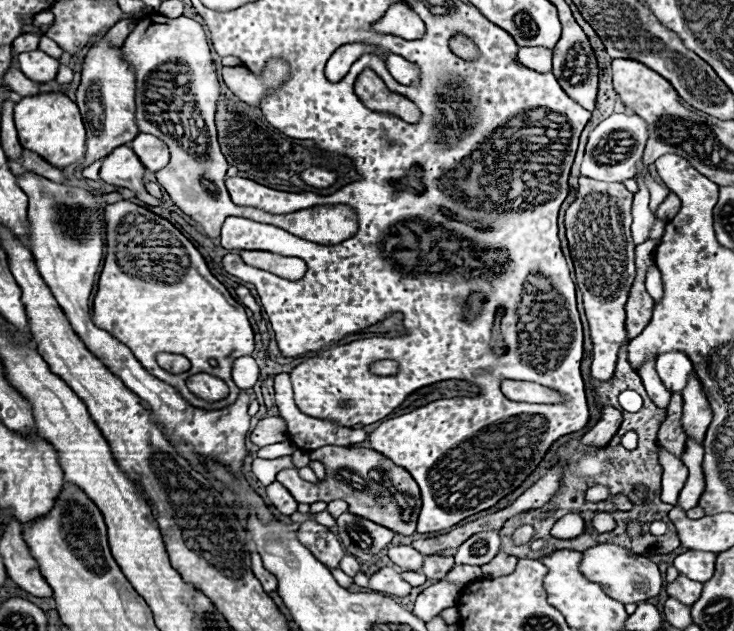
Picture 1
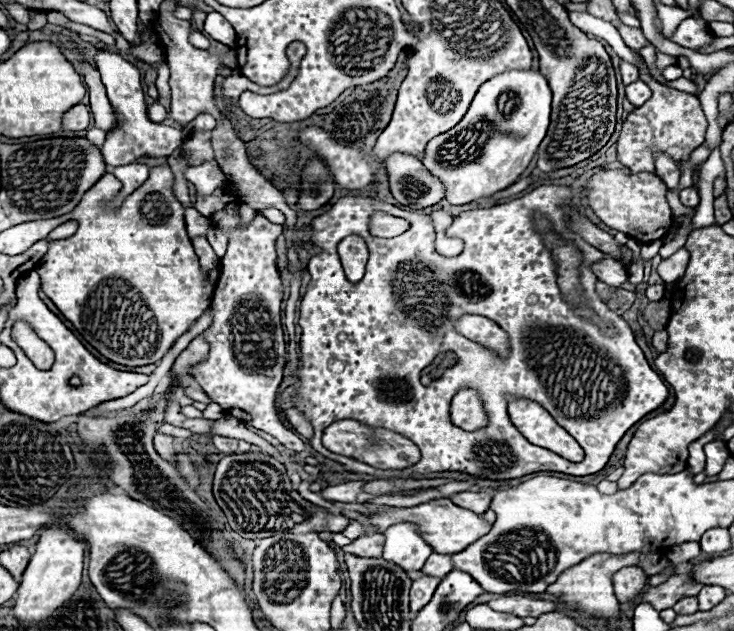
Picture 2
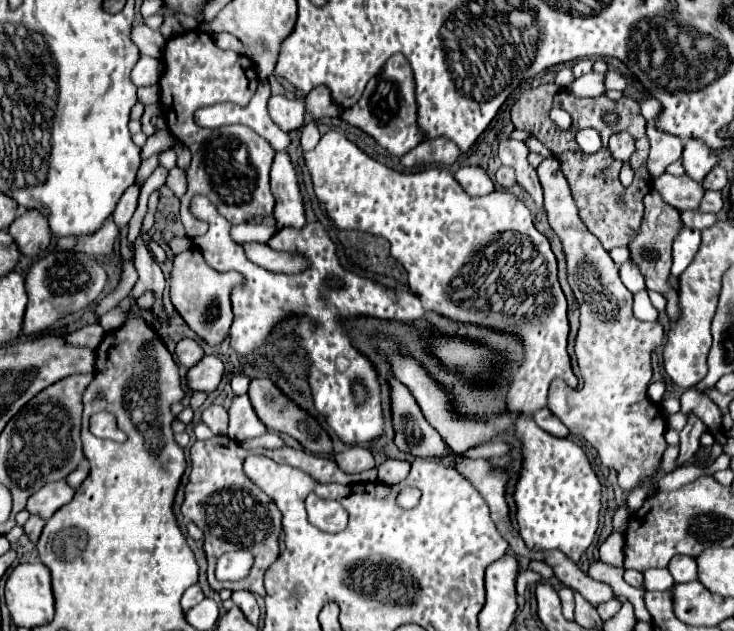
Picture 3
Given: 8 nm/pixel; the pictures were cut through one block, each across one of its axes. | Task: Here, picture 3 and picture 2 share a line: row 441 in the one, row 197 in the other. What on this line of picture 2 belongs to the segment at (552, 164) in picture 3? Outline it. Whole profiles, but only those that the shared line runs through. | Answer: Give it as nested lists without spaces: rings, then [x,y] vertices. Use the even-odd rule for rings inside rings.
[[[600,170],[584,184],[588,192],[588,206],[610,228],[638,238],[638,242],[654,242],[664,238],[672,228],[672,212],[666,202],[666,186],[656,174],[624,174],[622,170]]]

